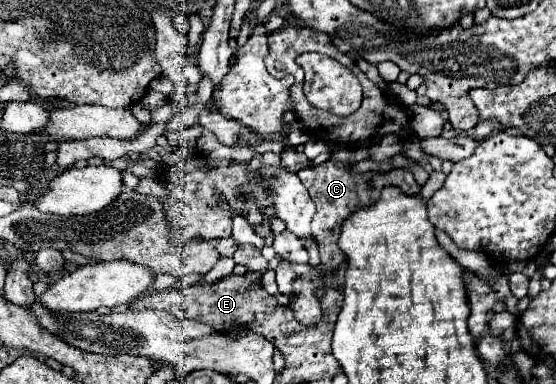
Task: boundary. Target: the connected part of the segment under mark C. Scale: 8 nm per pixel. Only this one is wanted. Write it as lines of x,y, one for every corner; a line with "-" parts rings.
326,161
322,165
314,165
314,167
306,167
300,169
296,175
300,177
300,181
304,183
304,187
308,189
312,201
316,203
316,215
312,221
312,229
314,229
314,237
318,241
320,247
320,259
322,265
328,267
338,267
346,261
342,249
338,247
338,237
340,237
340,229
342,223
356,211
374,205
380,199
380,193
384,187
392,185
398,187
404,195
418,195
420,187
414,179
414,175
408,169
394,169
390,173
354,173
352,175
352,165
354,163
336,163
336,161

